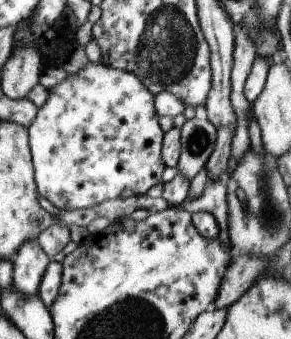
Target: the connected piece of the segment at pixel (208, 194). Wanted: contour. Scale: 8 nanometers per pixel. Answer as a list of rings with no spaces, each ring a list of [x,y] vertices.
[[[222,177],[217,182],[208,183],[199,198],[195,198],[195,200],[187,198],[183,201],[180,208],[191,213],[203,211],[213,214],[219,225],[219,230],[221,230],[218,239],[223,246],[229,248],[230,240],[227,230],[227,212],[229,212],[229,206],[227,206],[226,177]]]

